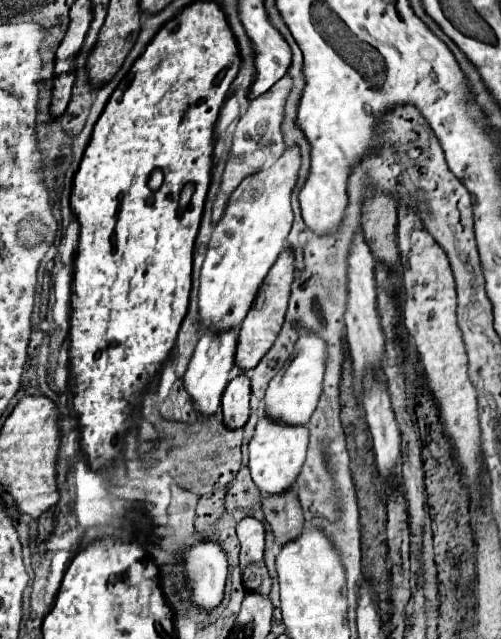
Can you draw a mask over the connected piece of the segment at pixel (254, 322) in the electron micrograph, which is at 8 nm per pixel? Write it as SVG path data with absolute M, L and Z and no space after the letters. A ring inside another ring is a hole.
M285 248L279 254L279 258L275 260L275 264L271 266L269 276L265 278L263 286L259 288L259 294L257 294L251 310L247 312L247 316L241 324L239 340L237 340L237 356L235 356L235 362L241 370L255 368L255 364L259 364L259 360L273 346L273 342L275 342L275 338L277 338L277 334L283 326L283 318L285 318L285 310L287 310L293 280L295 280L295 254L293 254L291 248Z

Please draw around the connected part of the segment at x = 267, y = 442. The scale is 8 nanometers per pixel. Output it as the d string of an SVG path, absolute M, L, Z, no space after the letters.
M261 414L249 442L249 470L253 482L263 494L279 494L295 484L299 468L303 466L305 452L309 442L307 426L289 426L281 420L273 420L267 414Z

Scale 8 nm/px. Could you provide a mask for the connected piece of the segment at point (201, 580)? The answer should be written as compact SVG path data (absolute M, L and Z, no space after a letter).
M197 542L185 558L185 568L189 588L193 590L193 602L209 612L223 598L227 576L225 554L213 542Z

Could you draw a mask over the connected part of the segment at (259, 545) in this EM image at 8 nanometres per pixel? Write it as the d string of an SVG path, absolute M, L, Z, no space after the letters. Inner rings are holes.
M243 518L237 522L237 536L241 542L241 564L247 568L265 568L263 546L265 528L255 518Z

